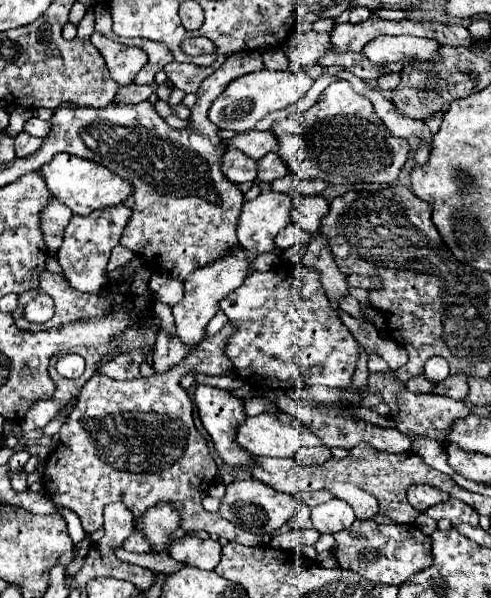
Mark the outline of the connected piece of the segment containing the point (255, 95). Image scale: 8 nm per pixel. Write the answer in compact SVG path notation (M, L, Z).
M255 71L247 73L227 85L227 89L213 101L209 107L209 121L213 121L219 129L229 129L235 133L249 131L255 127L259 119L265 115L287 109L289 105L297 103L313 85L313 79L303 75L303 73L293 73L293 71Z

